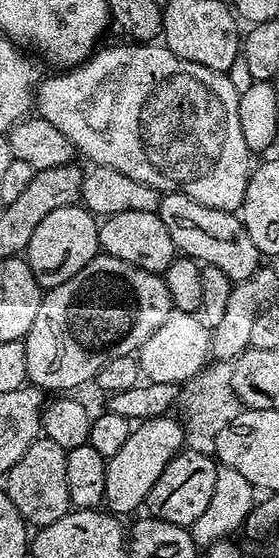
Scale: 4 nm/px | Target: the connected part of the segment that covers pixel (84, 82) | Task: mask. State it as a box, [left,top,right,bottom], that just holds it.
[35,41,254,213]

